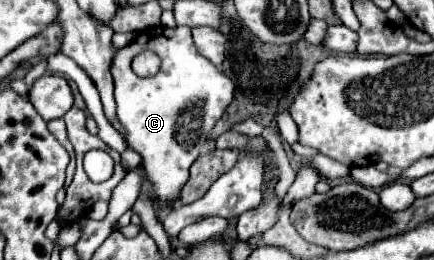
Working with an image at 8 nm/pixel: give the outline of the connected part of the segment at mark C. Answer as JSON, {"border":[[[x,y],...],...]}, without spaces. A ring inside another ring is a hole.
{"border":[[[155,26],[139,32],[129,46],[117,52],[111,70],[115,78],[117,118],[127,132],[129,146],[143,156],[159,208],[169,210],[179,200],[181,188],[189,180],[189,168],[203,152],[215,122],[229,106],[233,82],[197,52],[191,28],[187,26]],[[143,50],[153,50],[161,58],[161,70],[155,76],[139,78],[131,70],[131,60]]]}

